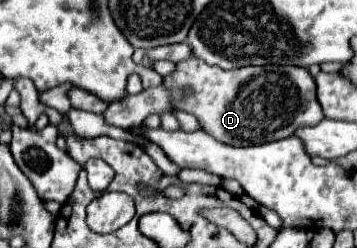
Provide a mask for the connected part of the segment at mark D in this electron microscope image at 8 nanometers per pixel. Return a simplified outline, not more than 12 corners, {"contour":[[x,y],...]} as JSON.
{"contour":[[190,56],[164,86],[230,146],[282,140],[324,114],[300,66],[222,70]]}

